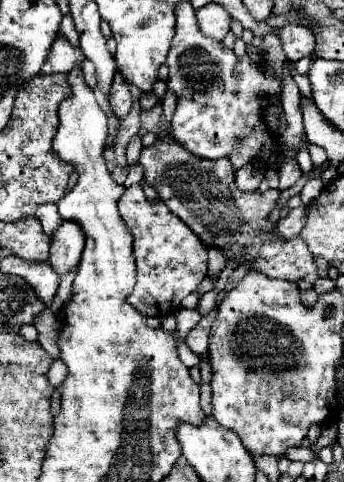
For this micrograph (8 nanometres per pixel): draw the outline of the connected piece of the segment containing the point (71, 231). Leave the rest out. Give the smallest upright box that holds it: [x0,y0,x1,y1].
[49,220,83,274]

